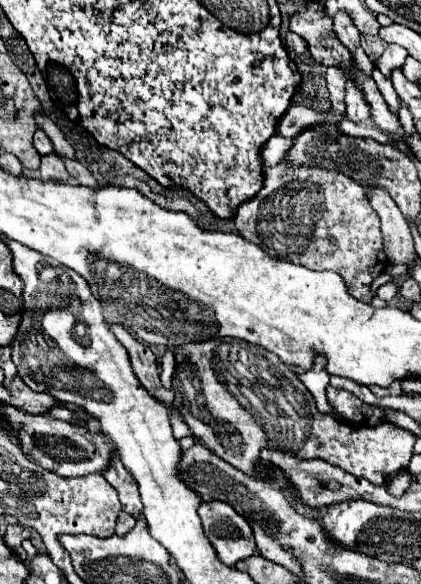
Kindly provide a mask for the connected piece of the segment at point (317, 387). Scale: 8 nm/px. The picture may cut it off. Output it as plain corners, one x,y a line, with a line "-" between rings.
317,360
317,364
315,364
313,370
307,370
305,374
301,374
299,380
313,394
317,408
321,412
325,412
325,414
331,414
333,412
333,406
327,402
327,396
325,396
325,388
329,384
329,374
325,374
325,368
321,368
321,360

